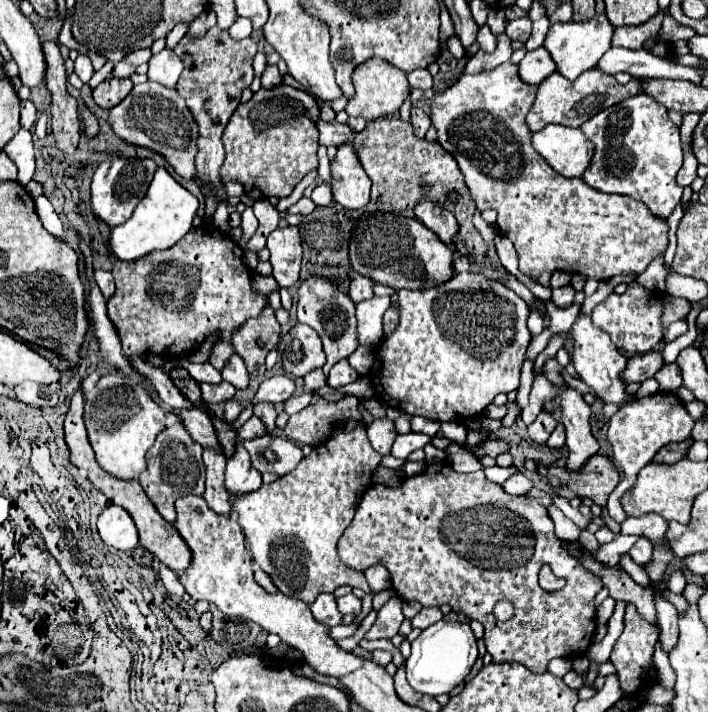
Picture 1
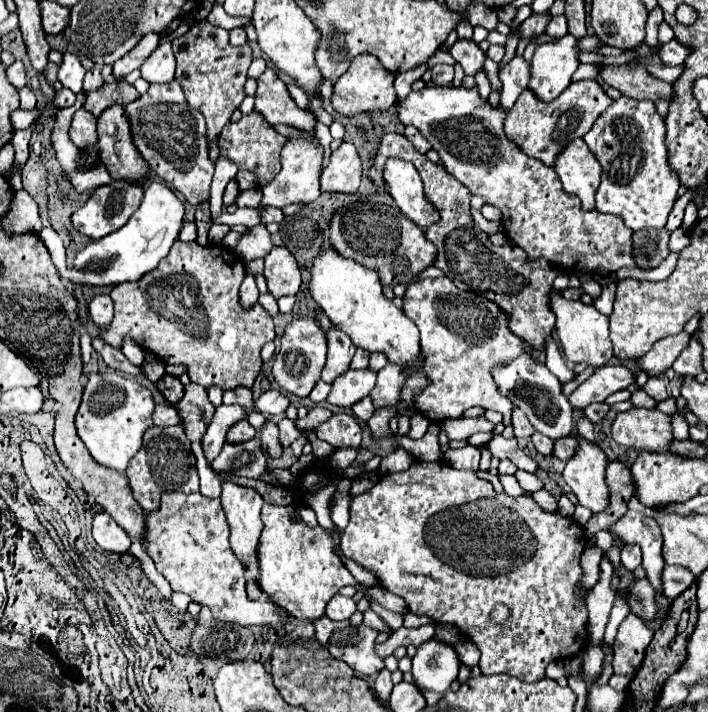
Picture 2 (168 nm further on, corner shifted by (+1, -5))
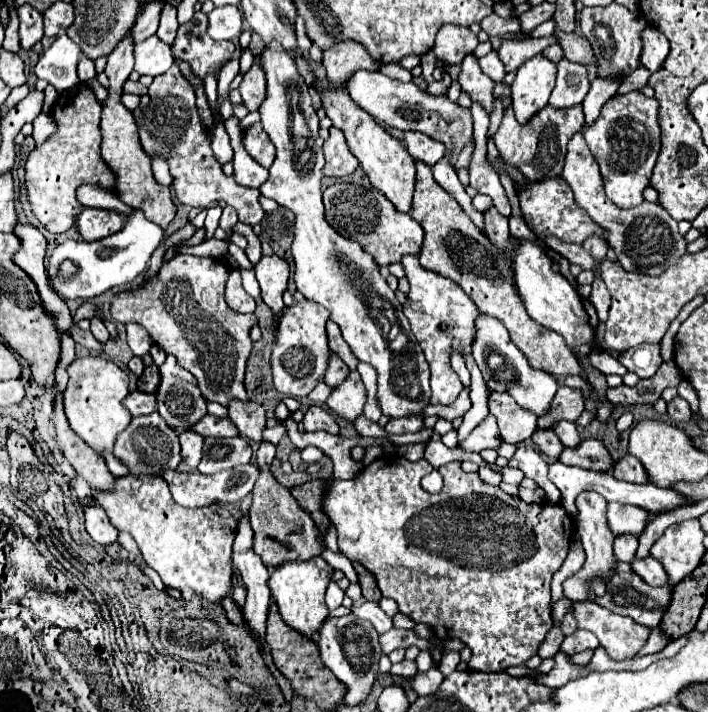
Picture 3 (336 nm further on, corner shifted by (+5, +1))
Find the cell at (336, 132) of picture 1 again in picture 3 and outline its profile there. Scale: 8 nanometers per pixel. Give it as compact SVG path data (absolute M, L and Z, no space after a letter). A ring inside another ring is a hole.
M254 58L252 68L246 72L242 84L240 84L240 94L244 106L252 112L260 108L260 102L264 102L264 90L266 90L266 78L264 70L260 66L260 58Z

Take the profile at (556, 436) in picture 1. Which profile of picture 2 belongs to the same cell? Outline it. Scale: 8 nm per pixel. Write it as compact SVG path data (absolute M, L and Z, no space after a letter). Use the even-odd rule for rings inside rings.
M574 436L564 438L564 440L556 440L556 444L554 444L554 456L564 460L564 462L568 462L576 454L576 448L578 448L578 442L576 442Z

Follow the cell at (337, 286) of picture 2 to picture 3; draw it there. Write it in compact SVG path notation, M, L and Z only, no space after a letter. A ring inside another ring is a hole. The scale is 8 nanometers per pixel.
M276 42L268 44L260 58L262 68L266 70L268 92L258 112L262 116L260 122L264 132L276 146L276 160L270 166L270 178L260 186L260 192L296 214L292 244L296 264L294 282L308 300L322 304L330 312L330 320L340 326L342 338L348 342L354 356L378 370L378 404L382 414L390 418L422 414L422 408L430 402L430 370L420 344L414 340L410 322L402 312L402 304L396 300L394 290L386 284L372 256L366 254L358 242L336 234L324 218L320 192L324 140L318 134L318 116L312 108L308 86L304 78L300 78L290 54ZM396 334L406 336L406 344L400 350L390 348ZM414 384L420 386L420 394L410 398Z

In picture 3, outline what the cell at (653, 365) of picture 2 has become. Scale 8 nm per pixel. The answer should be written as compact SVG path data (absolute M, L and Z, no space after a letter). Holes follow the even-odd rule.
M640 344L618 356L618 362L640 378L650 378L662 364L660 344Z

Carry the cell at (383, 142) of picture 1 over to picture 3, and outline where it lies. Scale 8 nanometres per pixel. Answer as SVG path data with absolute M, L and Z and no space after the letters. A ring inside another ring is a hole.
M418 162L416 170L418 176L412 218L424 228L424 244L418 254L420 264L454 280L474 300L482 314L492 314L494 318L498 318L510 332L512 342L524 352L524 356L534 368L542 368L554 378L566 374L580 374L580 364L574 352L566 346L564 338L560 338L560 334L548 330L546 326L532 322L532 318L528 318L528 312L524 310L524 302L514 282L514 254L518 240L510 236L508 250L500 254L500 250L496 250L496 246L492 246L492 242L484 238L480 228L472 224L458 200L434 180L432 168L424 166L424 162Z

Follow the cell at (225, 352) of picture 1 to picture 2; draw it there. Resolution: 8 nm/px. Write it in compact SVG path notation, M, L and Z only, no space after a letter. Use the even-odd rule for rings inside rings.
M176 242L156 272L148 272L148 276L136 284L120 284L110 292L110 298L114 300L114 320L108 332L100 332L100 338L114 348L120 348L122 336L128 334L136 344L164 358L166 364L188 366L190 382L196 382L206 390L212 386L220 386L224 392L240 386L252 388L262 366L260 350L266 342L274 340L274 324L260 304L256 304L250 312L244 312L240 302L236 302L236 292L244 276L244 264L236 254L232 256L232 250L228 252L224 246L218 248L200 246L196 242Z

